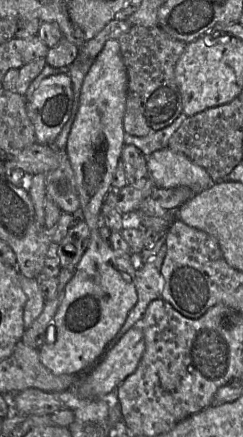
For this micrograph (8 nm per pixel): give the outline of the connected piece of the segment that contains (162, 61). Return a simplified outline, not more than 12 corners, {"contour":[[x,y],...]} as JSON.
{"contour":[[159,26],[118,38],[124,131],[144,137],[183,112],[174,69],[186,43]]}

